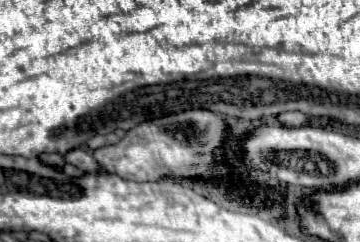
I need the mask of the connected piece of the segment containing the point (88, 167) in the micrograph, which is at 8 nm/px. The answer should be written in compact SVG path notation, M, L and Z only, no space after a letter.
M81 147L81 149L71 149L69 153L63 155L63 159L65 159L67 163L79 167L79 169L85 171L85 173L93 173L93 171L99 171L99 169L101 169L99 163L93 159L93 153L91 153L89 149L85 149L85 147Z

